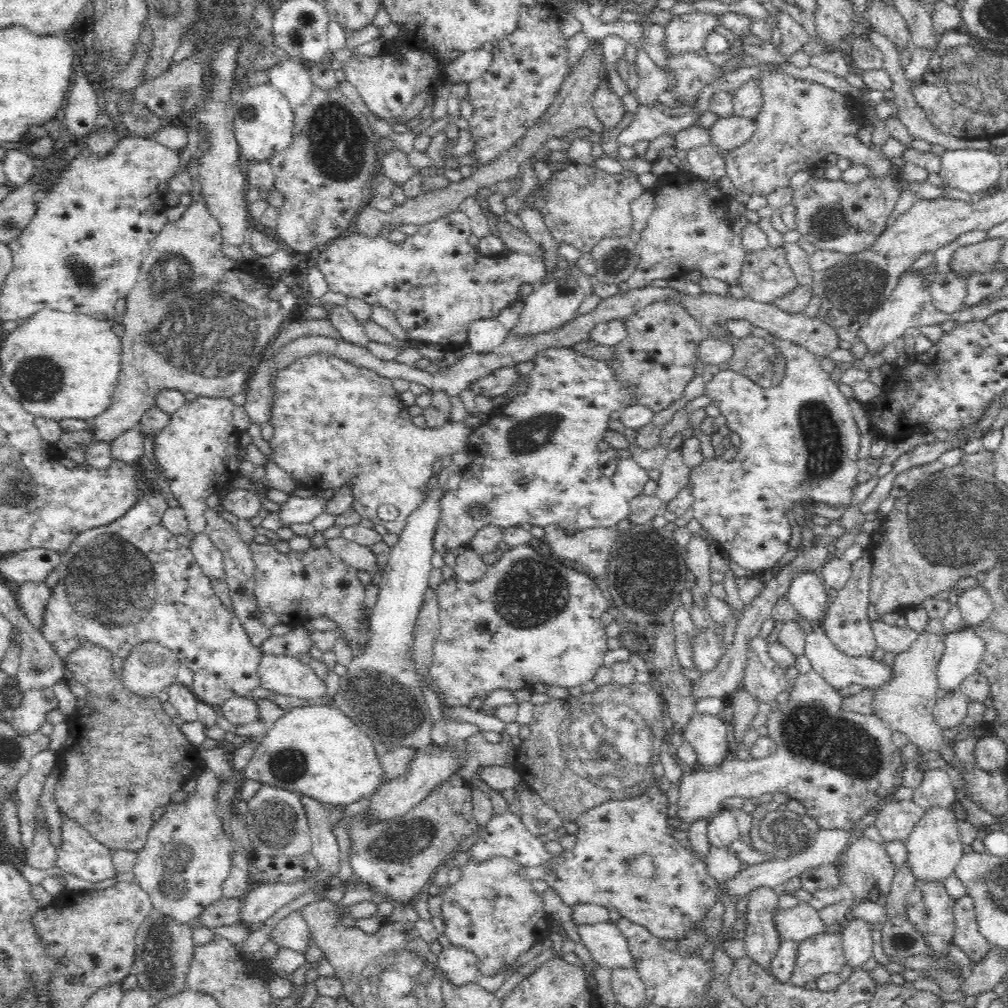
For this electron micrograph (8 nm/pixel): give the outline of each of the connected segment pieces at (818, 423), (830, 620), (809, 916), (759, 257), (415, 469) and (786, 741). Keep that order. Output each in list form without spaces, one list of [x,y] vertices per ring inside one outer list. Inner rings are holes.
[[[770,333],[770,340],[766,340],[768,344],[771,344],[777,350],[777,353],[785,360],[784,372],[780,382],[774,386],[761,387],[758,383],[754,382],[750,377],[739,373],[734,370],[720,369],[716,372],[708,382],[705,382],[703,390],[704,398],[708,398],[710,405],[716,406],[722,415],[727,419],[727,426],[731,430],[736,431],[740,435],[740,446],[738,446],[734,458],[726,458],[726,456],[715,456],[710,460],[702,459],[698,466],[692,466],[689,468],[688,484],[687,488],[691,491],[691,516],[693,516],[699,524],[701,524],[702,532],[704,536],[709,540],[717,544],[720,549],[727,554],[729,560],[738,564],[740,568],[751,570],[754,573],[760,573],[766,568],[773,567],[778,562],[785,552],[788,551],[786,546],[786,540],[790,539],[790,516],[786,512],[790,512],[792,508],[796,508],[796,504],[800,504],[804,510],[814,510],[814,508],[838,508],[838,510],[844,510],[852,504],[854,500],[854,490],[858,486],[858,449],[860,446],[860,433],[858,432],[858,426],[852,411],[846,403],[846,398],[838,389],[835,382],[830,378],[830,373],[825,372],[820,366],[820,359],[815,355],[806,345],[798,344],[796,341],[788,340],[776,333]]]
[[[870,547],[864,548],[860,558],[851,562],[851,565],[851,575],[846,584],[837,591],[836,599],[829,606],[826,619],[821,627],[841,652],[847,653],[849,656],[872,657],[874,650],[877,650],[878,647],[876,638],[870,629],[871,620],[866,615],[871,585],[872,553]]]
[[[806,902],[788,908],[782,914],[776,912],[774,921],[781,938],[796,937],[800,942],[816,934],[828,932],[828,924],[820,917],[819,910],[812,908]]]
[[[769,247],[763,252],[748,255],[742,267],[742,275],[740,275],[742,277],[740,286],[748,292],[748,297],[770,303],[774,296],[784,294],[797,283],[797,278],[792,274],[785,256],[782,247],[776,249]]]
[[[318,349],[311,353],[304,353],[303,355],[296,355],[292,360],[288,360],[288,364],[280,364],[275,368],[275,371],[269,376],[269,388],[271,388],[272,402],[268,408],[269,422],[274,427],[274,434],[269,441],[270,454],[280,467],[288,471],[295,482],[302,487],[306,492],[315,492],[317,490],[335,490],[338,491],[350,478],[355,478],[351,483],[352,490],[352,506],[362,518],[366,518],[374,522],[374,524],[383,524],[388,532],[396,533],[404,528],[406,519],[413,508],[423,499],[426,484],[432,476],[432,465],[436,460],[442,456],[451,456],[455,452],[467,450],[466,445],[469,441],[470,433],[474,428],[470,427],[466,422],[447,422],[447,425],[440,427],[419,428],[412,422],[412,416],[408,414],[407,406],[401,402],[401,395],[395,391],[391,384],[391,379],[380,376],[375,370],[366,367],[356,366],[350,361],[344,360],[343,357],[338,356],[326,349]],[[392,504],[398,509],[398,516],[394,520],[386,521],[378,517],[378,508]]]
[[[813,669],[806,674],[798,674],[778,701],[772,703],[769,712],[768,737],[776,734],[775,747],[771,753],[760,758],[747,757],[739,760],[733,754],[719,767],[709,773],[696,768],[684,771],[676,803],[676,820],[680,824],[694,824],[698,820],[708,820],[718,812],[724,798],[757,798],[763,794],[783,793],[788,799],[798,800],[806,807],[808,814],[818,823],[821,830],[852,831],[856,824],[870,812],[883,805],[892,791],[898,787],[900,771],[904,768],[903,757],[898,746],[892,741],[891,728],[880,716],[848,710],[841,705],[844,696],[828,683],[822,674]]]

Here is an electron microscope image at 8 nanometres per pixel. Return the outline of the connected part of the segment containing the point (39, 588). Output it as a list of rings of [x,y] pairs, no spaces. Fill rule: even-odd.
[[[44,578],[40,581],[27,580],[18,588],[18,605],[34,626],[40,626],[41,613],[48,602],[51,591],[50,583]]]

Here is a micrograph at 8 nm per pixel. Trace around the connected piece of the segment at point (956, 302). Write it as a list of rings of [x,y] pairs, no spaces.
[[[938,272],[930,284],[930,292],[936,310],[952,314],[965,306],[966,280],[954,276],[951,272]]]

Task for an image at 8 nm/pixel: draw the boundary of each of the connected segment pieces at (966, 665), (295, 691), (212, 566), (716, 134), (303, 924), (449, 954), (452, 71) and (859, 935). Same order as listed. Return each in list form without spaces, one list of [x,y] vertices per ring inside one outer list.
[[[965,627],[951,633],[945,641],[946,649],[936,670],[936,688],[940,696],[959,692],[966,678],[977,673],[984,645]]]
[[[262,655],[256,670],[257,686],[271,694],[294,696],[308,704],[324,704],[330,693],[323,678],[290,656]]]
[[[206,528],[189,534],[190,550],[196,562],[202,566],[204,573],[211,579],[223,580],[223,552],[216,546]]]
[[[734,115],[726,118],[718,117],[707,130],[710,145],[722,153],[728,153],[750,140],[754,132],[754,120]]]
[[[301,909],[292,910],[281,919],[272,933],[278,933],[280,946],[291,948],[297,952],[306,952],[308,947],[309,928]]]
[[[450,944],[437,955],[437,966],[444,971],[452,983],[466,984],[480,977],[478,955],[464,945]]]
[[[482,48],[467,50],[448,66],[448,78],[454,83],[468,84],[480,78],[493,61],[493,51]]]
[[[852,918],[841,935],[841,947],[845,964],[852,970],[862,969],[862,966],[872,958],[871,929],[873,924],[864,920]]]

